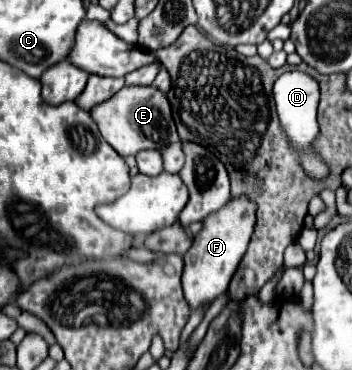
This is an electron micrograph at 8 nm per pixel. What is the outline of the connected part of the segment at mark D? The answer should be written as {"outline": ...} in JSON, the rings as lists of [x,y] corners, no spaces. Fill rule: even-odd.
{"outline":[[[288,71],[280,75],[274,83],[274,99],[276,99],[276,109],[278,117],[282,123],[282,129],[286,131],[286,137],[296,151],[300,152],[300,159],[306,167],[309,177],[322,180],[328,176],[328,166],[320,157],[314,153],[312,143],[319,133],[317,121],[317,109],[320,99],[320,87],[314,77],[302,71]]]}

